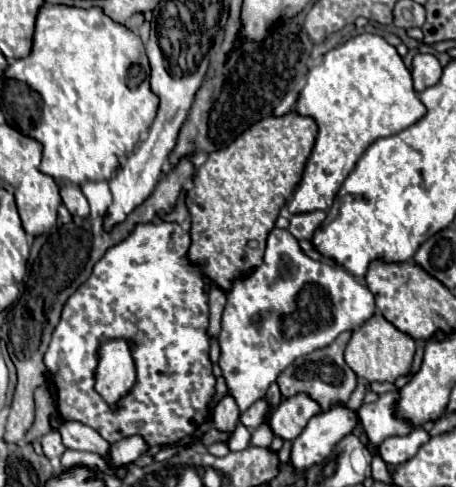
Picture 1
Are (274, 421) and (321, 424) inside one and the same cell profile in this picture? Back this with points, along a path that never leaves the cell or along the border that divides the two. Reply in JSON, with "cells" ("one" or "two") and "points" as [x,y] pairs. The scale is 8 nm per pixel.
{"cells":"two","points":[[292,441],[299,437],[299,434],[303,432],[305,426],[309,423],[309,420],[322,411]]}

